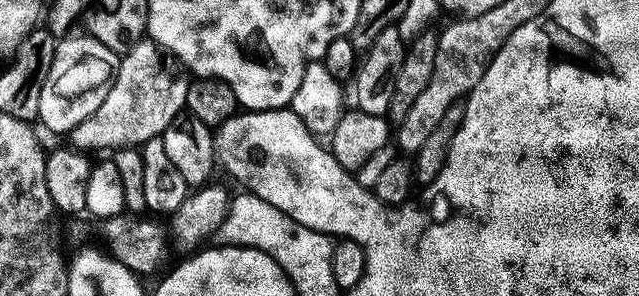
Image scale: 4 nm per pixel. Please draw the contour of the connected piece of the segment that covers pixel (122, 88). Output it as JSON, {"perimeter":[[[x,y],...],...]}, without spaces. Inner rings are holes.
{"perimeter":[[[140,40],[121,58],[121,67],[114,73],[111,92],[107,100],[95,108],[87,120],[71,131],[72,145],[82,152],[118,148],[137,148],[165,133],[177,114],[185,110],[185,97],[189,82],[177,82],[179,63],[152,40]]]}

